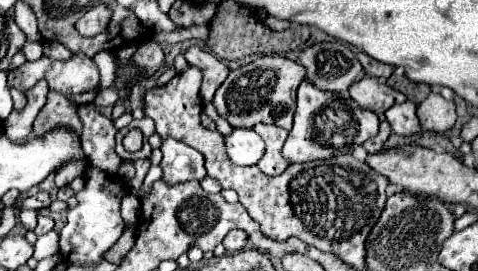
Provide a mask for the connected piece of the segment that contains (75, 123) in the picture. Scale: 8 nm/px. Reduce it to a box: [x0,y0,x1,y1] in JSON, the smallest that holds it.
[34,92,82,136]

